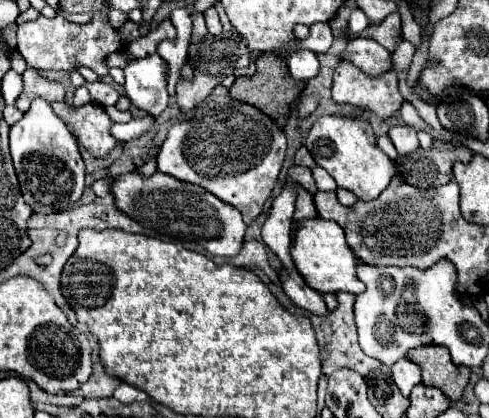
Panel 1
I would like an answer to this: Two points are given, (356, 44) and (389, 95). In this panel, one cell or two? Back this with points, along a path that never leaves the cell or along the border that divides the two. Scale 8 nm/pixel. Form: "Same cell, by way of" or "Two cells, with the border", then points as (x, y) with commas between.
Two cells, with the border (340, 62), (348, 61), (357, 69), (370, 76), (381, 76), (383, 73), (393, 69)

